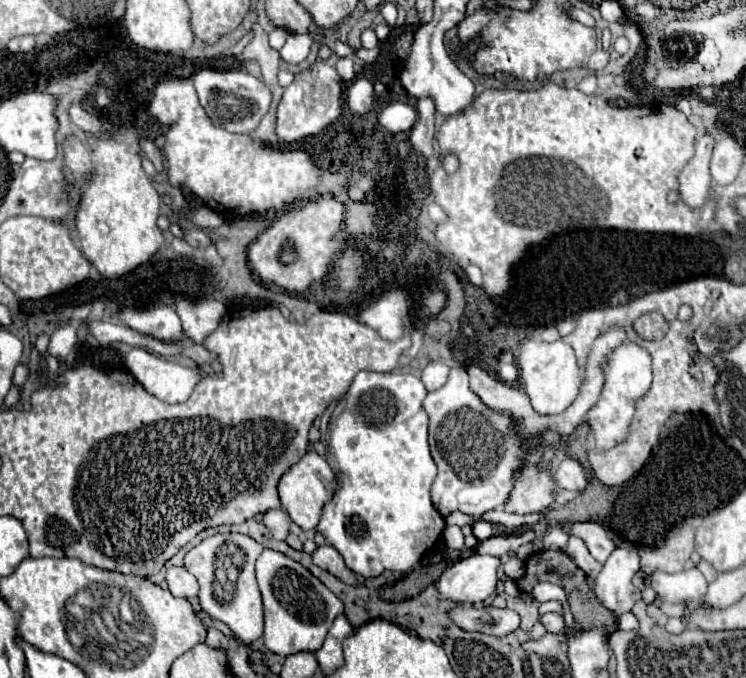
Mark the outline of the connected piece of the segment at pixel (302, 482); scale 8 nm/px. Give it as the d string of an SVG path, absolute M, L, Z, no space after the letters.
M312 449L298 463L294 463L278 481L278 497L280 497L282 509L286 509L290 519L302 531L316 529L318 519L320 519L320 509L332 497L334 489L336 489L336 483L334 483L334 473L332 473L330 465L326 463L324 457L320 457Z

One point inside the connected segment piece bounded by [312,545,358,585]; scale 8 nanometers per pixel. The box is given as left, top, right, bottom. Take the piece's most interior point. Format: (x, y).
(326, 557)

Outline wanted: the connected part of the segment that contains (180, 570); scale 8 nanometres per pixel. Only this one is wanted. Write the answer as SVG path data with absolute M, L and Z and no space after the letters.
M170 567L166 573L166 583L174 597L186 597L190 601L196 601L198 583L184 567Z

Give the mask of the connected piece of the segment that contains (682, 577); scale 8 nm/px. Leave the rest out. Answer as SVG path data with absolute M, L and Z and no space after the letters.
M694 567L676 575L662 571L652 573L652 587L660 599L670 603L696 603L706 595L708 583L704 575Z

